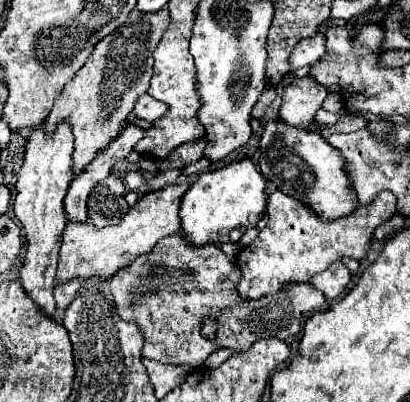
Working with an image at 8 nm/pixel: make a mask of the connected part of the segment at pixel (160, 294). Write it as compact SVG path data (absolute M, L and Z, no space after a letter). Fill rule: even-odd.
M180 234L162 238L148 254L138 256L130 266L118 270L110 278L110 292L114 296L116 312L122 320L134 322L144 338L142 356L150 360L158 360L164 364L190 364L200 366L204 360L218 348L232 348L236 352L250 350L256 340L262 338L278 338L286 342L292 352L298 350L298 342L304 332L304 322L314 312L318 312L326 304L326 296L310 288L310 284L286 284L276 294L266 294L258 300L242 300L238 296L238 284L242 280L242 272L232 258L228 258L220 246L206 244L204 248L188 248ZM206 320L216 324L214 338L202 334L202 326Z

